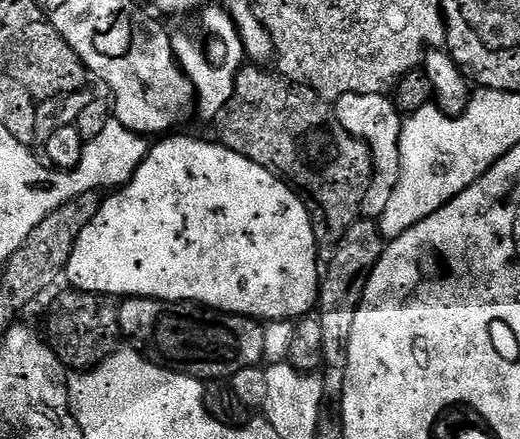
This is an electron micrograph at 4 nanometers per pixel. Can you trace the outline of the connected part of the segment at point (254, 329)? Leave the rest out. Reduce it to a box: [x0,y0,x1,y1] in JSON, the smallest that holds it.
[118,298,264,380]

